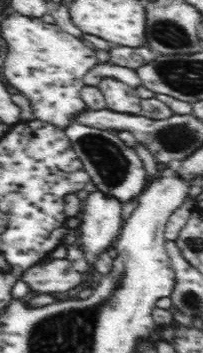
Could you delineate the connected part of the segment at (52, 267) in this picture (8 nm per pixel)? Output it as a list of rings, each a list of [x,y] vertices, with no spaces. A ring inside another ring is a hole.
[[[47,257],[46,260],[43,259],[26,269],[20,280],[25,283],[30,291],[36,291],[37,294],[62,294],[64,291],[74,289],[81,283],[81,273],[73,268],[72,262],[67,260],[66,257],[63,259]]]

